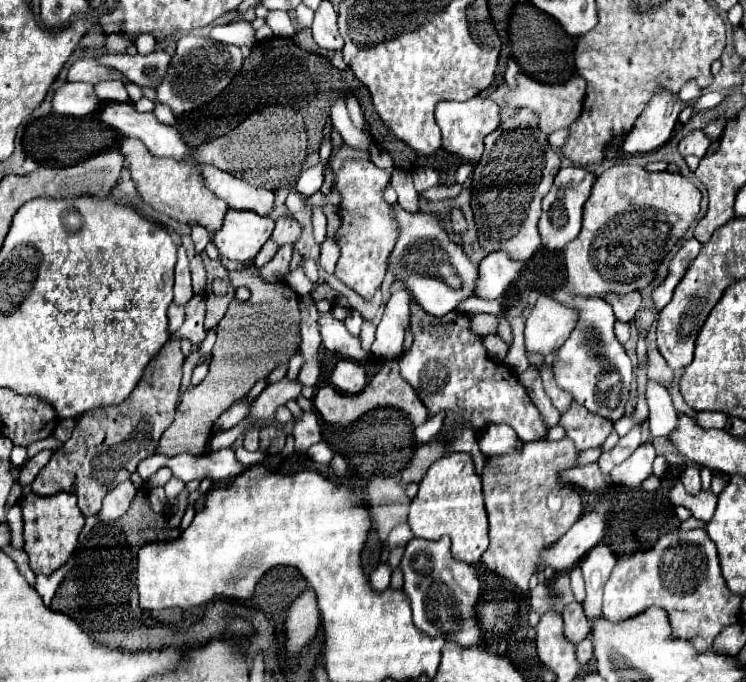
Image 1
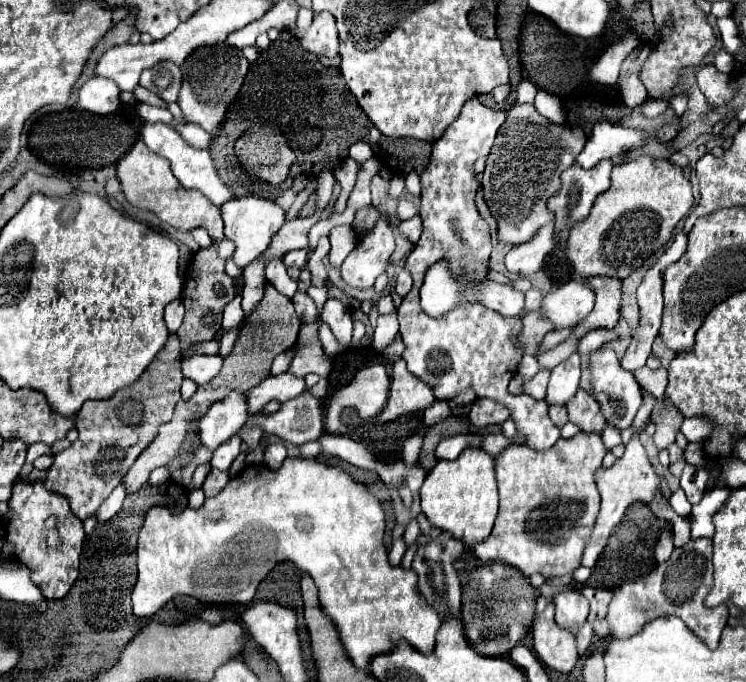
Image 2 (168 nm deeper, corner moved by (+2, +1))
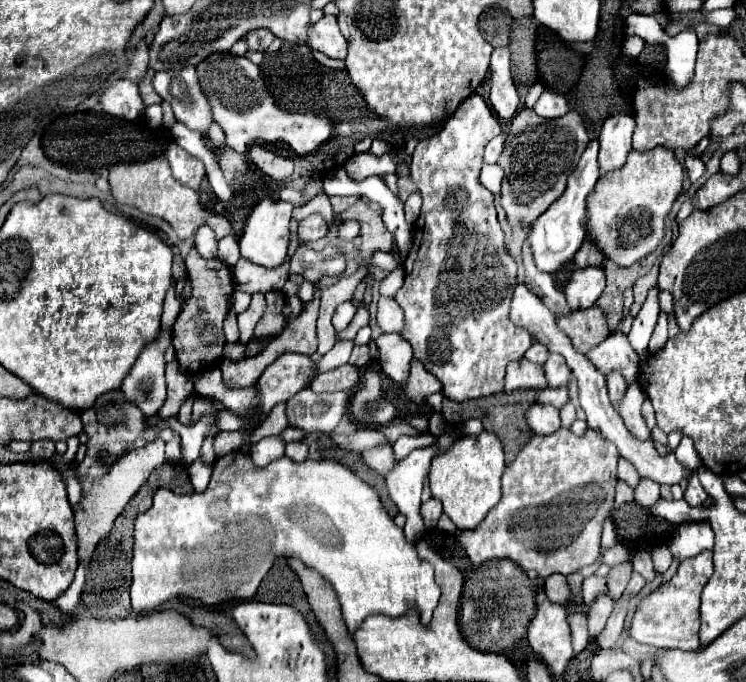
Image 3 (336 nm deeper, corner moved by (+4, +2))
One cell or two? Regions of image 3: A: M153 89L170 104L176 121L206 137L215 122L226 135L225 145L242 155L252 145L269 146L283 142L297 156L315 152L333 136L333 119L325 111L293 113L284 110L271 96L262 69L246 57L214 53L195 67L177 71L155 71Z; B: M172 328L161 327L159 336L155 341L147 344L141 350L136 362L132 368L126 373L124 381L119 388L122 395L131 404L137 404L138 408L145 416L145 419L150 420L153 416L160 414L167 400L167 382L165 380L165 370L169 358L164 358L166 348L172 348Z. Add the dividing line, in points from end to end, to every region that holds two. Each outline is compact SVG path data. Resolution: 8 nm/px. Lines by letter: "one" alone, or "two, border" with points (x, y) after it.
A: two, border (195, 67), (203, 94), (210, 104), (214, 122)
B: one

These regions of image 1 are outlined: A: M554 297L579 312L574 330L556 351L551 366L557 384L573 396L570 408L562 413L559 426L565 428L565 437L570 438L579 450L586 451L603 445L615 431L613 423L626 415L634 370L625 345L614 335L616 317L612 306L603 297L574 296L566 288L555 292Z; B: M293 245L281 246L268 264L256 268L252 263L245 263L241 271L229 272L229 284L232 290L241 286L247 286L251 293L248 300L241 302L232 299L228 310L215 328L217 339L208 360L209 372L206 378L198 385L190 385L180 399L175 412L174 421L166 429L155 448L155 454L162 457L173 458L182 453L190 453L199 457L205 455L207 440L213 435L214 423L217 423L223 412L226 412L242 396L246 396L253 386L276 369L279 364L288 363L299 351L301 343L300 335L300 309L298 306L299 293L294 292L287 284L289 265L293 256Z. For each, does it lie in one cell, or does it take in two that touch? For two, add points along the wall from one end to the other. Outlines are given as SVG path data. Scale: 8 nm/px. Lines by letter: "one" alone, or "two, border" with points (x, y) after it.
A: two, border (573, 401), (578, 401), (592, 413), (596, 413), (612, 423)
B: two, border (258, 269), (258, 275), (265, 281), (286, 281)

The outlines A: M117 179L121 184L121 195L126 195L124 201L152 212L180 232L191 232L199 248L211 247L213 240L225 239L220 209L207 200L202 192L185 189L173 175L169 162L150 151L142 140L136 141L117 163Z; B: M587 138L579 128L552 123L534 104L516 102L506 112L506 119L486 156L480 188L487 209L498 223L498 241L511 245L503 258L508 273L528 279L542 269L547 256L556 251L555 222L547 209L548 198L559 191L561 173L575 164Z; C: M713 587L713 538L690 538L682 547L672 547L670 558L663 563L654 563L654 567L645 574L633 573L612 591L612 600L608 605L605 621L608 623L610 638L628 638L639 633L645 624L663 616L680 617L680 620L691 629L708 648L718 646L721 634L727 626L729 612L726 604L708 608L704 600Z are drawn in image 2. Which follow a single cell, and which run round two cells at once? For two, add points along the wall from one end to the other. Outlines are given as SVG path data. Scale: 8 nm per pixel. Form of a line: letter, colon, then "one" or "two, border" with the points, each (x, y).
A: two, border (190, 231), (196, 226), (202, 226), (212, 240)
B: two, border (552, 222), (549, 221), (529, 240), (511, 246)
C: one

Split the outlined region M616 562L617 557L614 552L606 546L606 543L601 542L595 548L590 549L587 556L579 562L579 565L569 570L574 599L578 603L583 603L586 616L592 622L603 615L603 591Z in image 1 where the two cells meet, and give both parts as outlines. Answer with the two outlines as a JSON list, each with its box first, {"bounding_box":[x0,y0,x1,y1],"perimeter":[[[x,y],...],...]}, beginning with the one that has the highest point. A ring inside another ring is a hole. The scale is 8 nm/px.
[{"bounding_box":[579,542,616,622],"perimeter":[[[603,542],[591,548],[587,556],[579,562],[587,595],[583,607],[592,622],[603,615],[603,591],[616,562],[616,555]]]},{"bounding_box":[569,565,586,603],"perimeter":[[[579,565],[572,567],[569,570],[569,578],[571,581],[571,589],[574,595],[575,601],[583,603],[586,595],[585,583],[583,580],[583,573]]]}]

